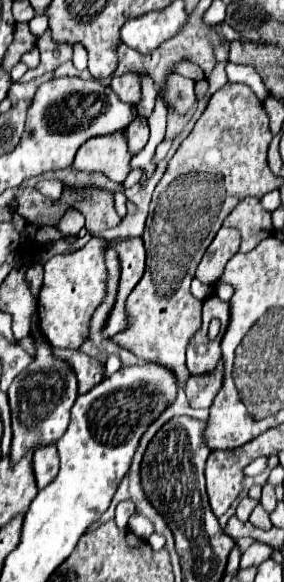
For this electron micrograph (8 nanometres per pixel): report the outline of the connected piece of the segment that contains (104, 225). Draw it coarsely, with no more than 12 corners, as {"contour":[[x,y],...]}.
{"contour":[[98,187],[74,195],[66,189],[60,209],[84,213],[92,235],[116,227],[120,219],[112,193]]}

